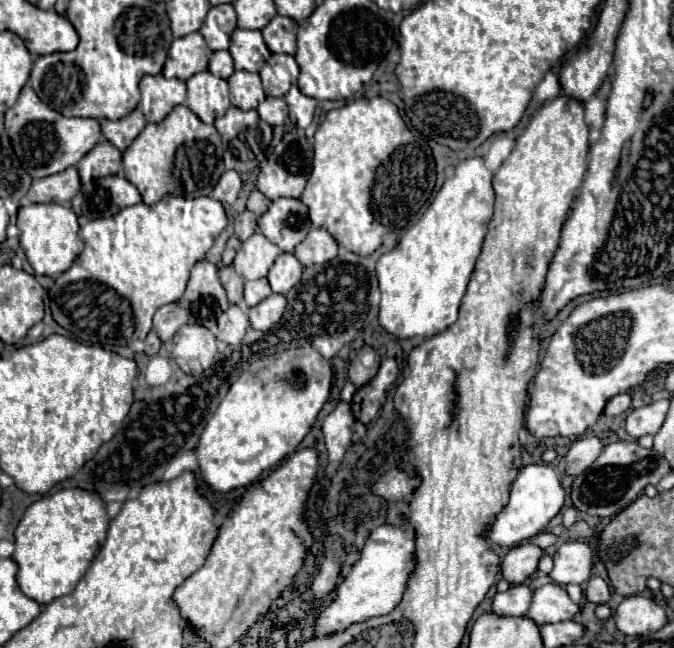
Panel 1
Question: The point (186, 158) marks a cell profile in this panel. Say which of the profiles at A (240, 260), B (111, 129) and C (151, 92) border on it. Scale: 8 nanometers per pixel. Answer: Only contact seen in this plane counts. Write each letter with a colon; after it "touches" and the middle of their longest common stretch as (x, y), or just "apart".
A: apart
B: touches (135, 137)
C: touches (167, 115)

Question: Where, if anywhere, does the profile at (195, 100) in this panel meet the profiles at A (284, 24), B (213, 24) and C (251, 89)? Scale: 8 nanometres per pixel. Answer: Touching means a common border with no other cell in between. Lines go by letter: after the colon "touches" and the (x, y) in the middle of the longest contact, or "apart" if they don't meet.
A: apart
B: apart
C: touches (229, 92)

